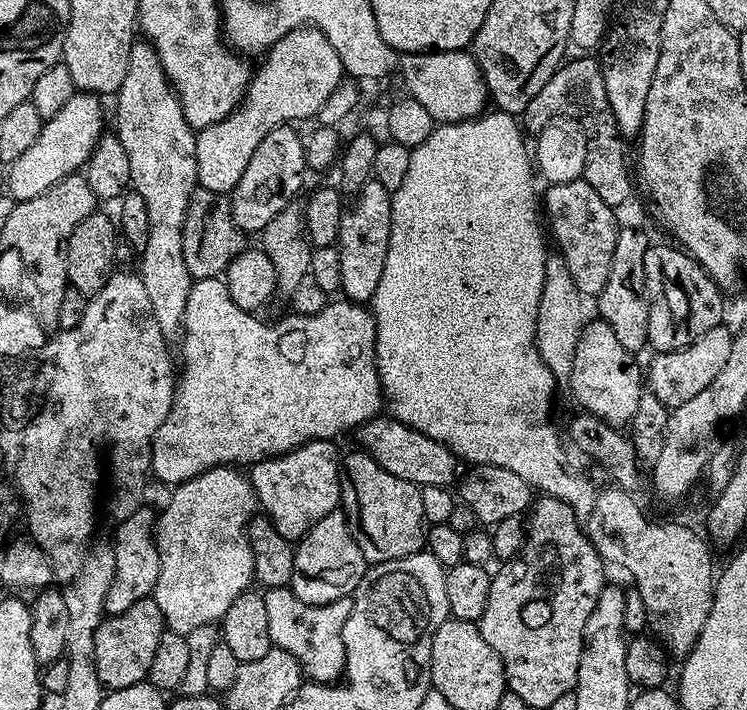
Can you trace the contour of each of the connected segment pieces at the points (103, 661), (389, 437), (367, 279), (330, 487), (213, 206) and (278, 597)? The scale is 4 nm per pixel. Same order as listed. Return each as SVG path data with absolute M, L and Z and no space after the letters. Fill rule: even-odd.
M154 598L139 600L117 616L108 616L101 620L98 630L94 634L94 666L98 670L98 678L105 689L125 688L147 681L150 662L154 662L154 650L158 650L158 638L162 638L165 631L162 610L158 610L158 602Z
M381 414L361 424L358 435L360 435L359 447L367 452L370 458L374 458L374 462L378 462L382 470L390 470L390 474L394 474L396 478L402 478L420 488L426 486L448 488L457 483L458 457L446 446L442 446L442 442L434 442L434 438L428 438L426 434L406 426L391 415Z
M371 179L355 193L353 204L344 209L340 223L340 233L336 244L342 258L342 282L340 292L353 304L367 305L386 266L386 250L390 246L390 218L392 217L392 193L382 186L382 182Z
M315 440L281 456L272 456L251 465L250 479L259 507L263 515L272 521L278 534L282 534L282 538L298 542L326 514L337 511L340 488L342 492L342 452L336 446L331 440Z
M197 187L186 206L186 222L182 226L182 258L186 258L186 270L190 270L193 281L215 280L228 271L230 262L246 247L246 233L234 222L232 201L225 193Z
M291 587L269 588L263 593L266 602L266 615L270 626L270 638L273 645L293 655L300 664L303 675L314 684L335 684L343 677L346 662L346 646L344 645L344 627L346 618L352 609L352 598L338 598L338 602L329 604L307 604L292 592Z

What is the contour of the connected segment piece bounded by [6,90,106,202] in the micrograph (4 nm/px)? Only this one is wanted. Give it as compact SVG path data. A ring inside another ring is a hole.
M77 91L58 110L58 114L47 117L42 134L38 134L35 142L16 160L7 165L7 195L13 200L29 200L38 198L38 194L46 194L50 186L54 186L63 176L75 176L87 165L94 146L105 135L104 108L101 97L94 92Z

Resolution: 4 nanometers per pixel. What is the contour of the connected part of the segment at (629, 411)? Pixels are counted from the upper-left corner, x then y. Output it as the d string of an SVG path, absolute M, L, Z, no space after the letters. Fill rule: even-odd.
M589 319L574 350L573 373L567 387L587 415L596 416L613 426L631 425L642 391L642 368L636 365L636 360L634 353L618 342L614 329L606 321Z

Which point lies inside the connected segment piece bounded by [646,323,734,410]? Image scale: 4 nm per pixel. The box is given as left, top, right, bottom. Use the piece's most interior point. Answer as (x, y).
(673, 377)

